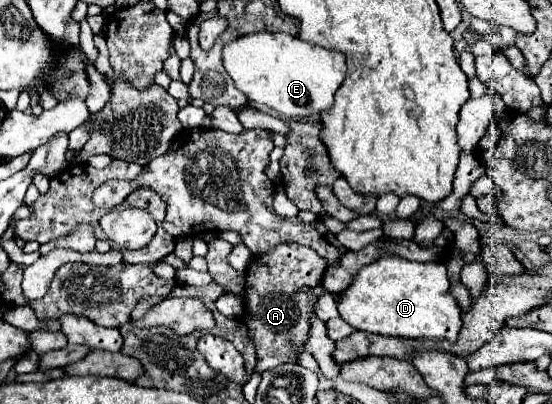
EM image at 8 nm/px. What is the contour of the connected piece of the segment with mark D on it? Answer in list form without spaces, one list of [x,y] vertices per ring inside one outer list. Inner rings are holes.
[[[383,256],[377,262],[363,266],[353,276],[351,284],[343,292],[333,294],[333,298],[337,300],[339,316],[355,330],[363,330],[363,332],[399,336],[399,338],[439,338],[439,340],[455,342],[463,326],[461,308],[449,292],[449,278],[443,262],[411,262],[399,256]]]

